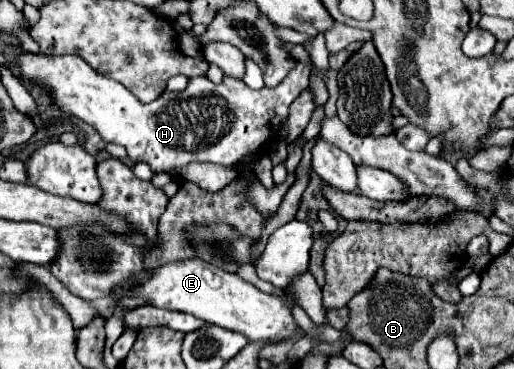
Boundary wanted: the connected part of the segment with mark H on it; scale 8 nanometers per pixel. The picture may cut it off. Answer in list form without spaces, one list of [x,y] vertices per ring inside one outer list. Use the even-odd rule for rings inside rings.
[[[23,54],[19,56],[19,70],[27,80],[41,84],[65,114],[85,120],[103,136],[105,142],[121,144],[127,150],[131,162],[145,162],[151,166],[153,172],[169,172],[171,168],[181,168],[187,166],[189,162],[235,166],[237,162],[241,162],[241,158],[257,154],[261,148],[265,148],[265,144],[269,144],[269,140],[275,142],[279,138],[279,132],[289,116],[289,106],[309,86],[311,74],[311,66],[297,60],[279,86],[261,90],[251,90],[243,80],[235,80],[229,76],[223,76],[221,84],[213,84],[207,76],[201,76],[191,78],[187,88],[181,92],[163,92],[157,100],[143,104],[123,84],[107,76],[101,76],[85,60],[77,56],[53,58],[45,54]]]

